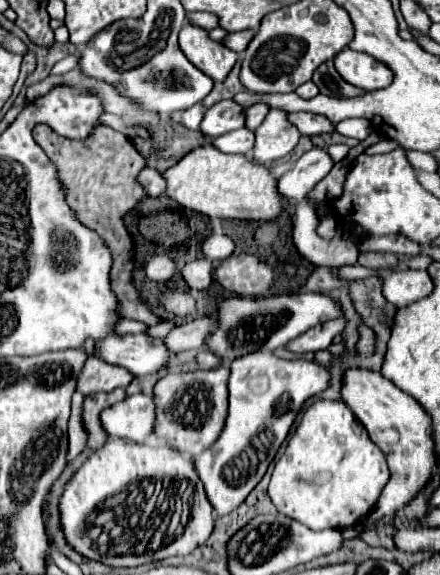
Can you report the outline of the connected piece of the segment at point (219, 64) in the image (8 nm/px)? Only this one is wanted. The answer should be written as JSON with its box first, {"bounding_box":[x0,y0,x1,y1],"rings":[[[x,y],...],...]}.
{"bounding_box":[180,22,238,82],"rings":[[[186,22],[180,32],[180,48],[186,58],[214,82],[224,80],[238,60],[236,52],[226,48],[222,42],[210,40],[206,30],[190,22]]]}

